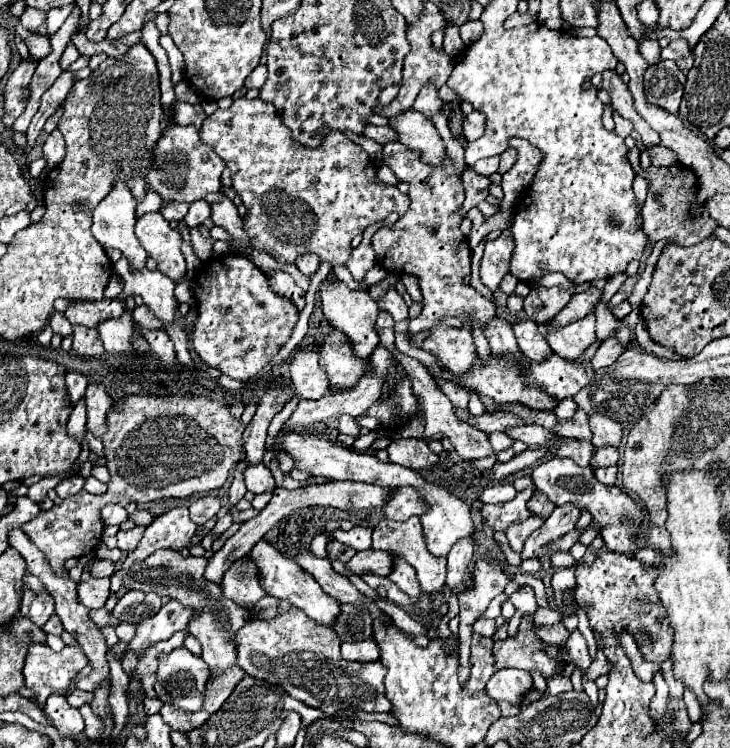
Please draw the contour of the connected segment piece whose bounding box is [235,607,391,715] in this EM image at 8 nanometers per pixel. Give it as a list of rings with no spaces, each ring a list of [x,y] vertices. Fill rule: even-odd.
[[[291,607],[287,613],[267,619],[249,621],[235,633],[237,641],[237,665],[251,677],[271,681],[285,689],[291,697],[303,701],[309,707],[325,713],[355,707],[361,711],[391,711],[391,703],[385,697],[383,677],[385,667],[379,661],[359,663],[345,661],[339,655],[339,637],[329,627],[321,627],[311,621],[301,609]]]

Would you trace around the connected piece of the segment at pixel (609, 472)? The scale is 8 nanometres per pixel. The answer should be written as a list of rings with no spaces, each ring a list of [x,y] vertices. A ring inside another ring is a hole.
[[[599,467],[599,469],[595,469],[595,477],[597,477],[603,485],[615,485],[617,467]]]

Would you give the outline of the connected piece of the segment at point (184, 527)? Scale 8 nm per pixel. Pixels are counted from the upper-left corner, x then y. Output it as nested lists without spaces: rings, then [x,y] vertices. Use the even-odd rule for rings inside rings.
[[[171,509],[165,515],[157,517],[145,529],[145,535],[143,535],[141,543],[137,545],[137,549],[127,555],[120,570],[110,577],[110,595],[119,591],[121,581],[128,575],[133,563],[143,561],[145,557],[149,557],[157,549],[179,551],[179,549],[187,547],[195,529],[197,529],[197,525],[189,519],[189,509]]]

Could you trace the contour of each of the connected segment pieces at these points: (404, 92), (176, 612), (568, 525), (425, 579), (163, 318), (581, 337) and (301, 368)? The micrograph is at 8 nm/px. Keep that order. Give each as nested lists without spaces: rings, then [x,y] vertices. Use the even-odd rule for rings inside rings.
[[[427,1],[425,3],[425,9],[419,17],[417,23],[409,25],[407,29],[407,39],[409,39],[409,45],[411,45],[411,53],[405,57],[405,63],[403,63],[403,83],[401,83],[401,91],[399,95],[395,97],[395,101],[391,101],[387,107],[379,107],[375,109],[375,113],[383,115],[383,117],[399,117],[399,113],[405,113],[407,109],[411,109],[417,93],[421,91],[423,85],[427,85],[427,81],[431,81],[435,87],[443,87],[451,69],[453,69],[453,59],[449,59],[445,53],[441,51],[433,51],[431,49],[431,35],[439,29],[447,29],[447,21],[443,21],[443,13],[439,13],[439,9],[435,7],[435,3]]]
[[[169,601],[167,605],[163,605],[159,609],[157,615],[141,621],[137,625],[137,633],[135,633],[133,641],[127,645],[127,651],[125,651],[123,659],[121,659],[123,671],[127,675],[131,675],[137,669],[141,653],[149,645],[153,645],[157,641],[163,641],[163,639],[169,639],[173,633],[185,629],[189,619],[191,619],[191,609],[185,609],[177,601]]]
[[[559,505],[555,507],[555,511],[549,515],[549,519],[537,529],[531,533],[531,537],[525,541],[525,547],[521,551],[521,557],[523,559],[531,559],[537,555],[537,551],[547,545],[549,541],[555,541],[559,537],[563,537],[567,531],[575,529],[579,521],[579,509],[577,505]]]
[[[411,517],[407,521],[389,521],[389,519],[379,521],[373,529],[371,548],[381,551],[393,551],[393,553],[399,553],[401,557],[405,557],[415,567],[417,581],[419,581],[421,591],[425,595],[433,595],[433,593],[437,593],[445,587],[447,559],[445,557],[435,557],[435,555],[429,553],[429,549],[425,545],[425,535],[423,535],[423,527],[421,527],[419,517]]]
[[[122,257],[114,264],[114,272],[125,281],[125,289],[119,295],[119,299],[125,299],[129,295],[141,295],[143,303],[153,311],[153,315],[163,323],[163,327],[175,323],[177,319],[177,307],[179,301],[173,295],[175,283],[165,277],[159,269],[157,271],[126,272],[126,259]]]
[[[595,309],[587,317],[567,325],[565,329],[547,331],[545,323],[541,323],[539,333],[549,341],[549,347],[555,355],[567,361],[579,361],[585,349],[589,349],[595,341]]]
[[[299,351],[291,359],[291,379],[301,399],[319,399],[329,393],[327,373],[319,365],[319,355],[313,351]]]

